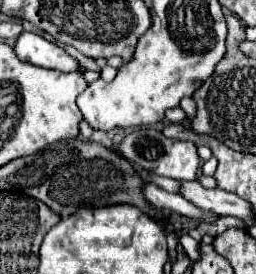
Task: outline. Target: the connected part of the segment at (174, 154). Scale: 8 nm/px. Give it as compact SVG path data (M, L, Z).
M135 130L131 132L123 142L121 142L121 152L123 156L133 162L135 166L139 166L141 170L147 172L155 172L159 176L167 176L167 178L175 178L175 180L197 180L205 188L216 188L217 181L213 176L197 176L199 170L199 156L197 147L191 142L173 142L169 138L165 138L163 134L159 134L157 130Z

